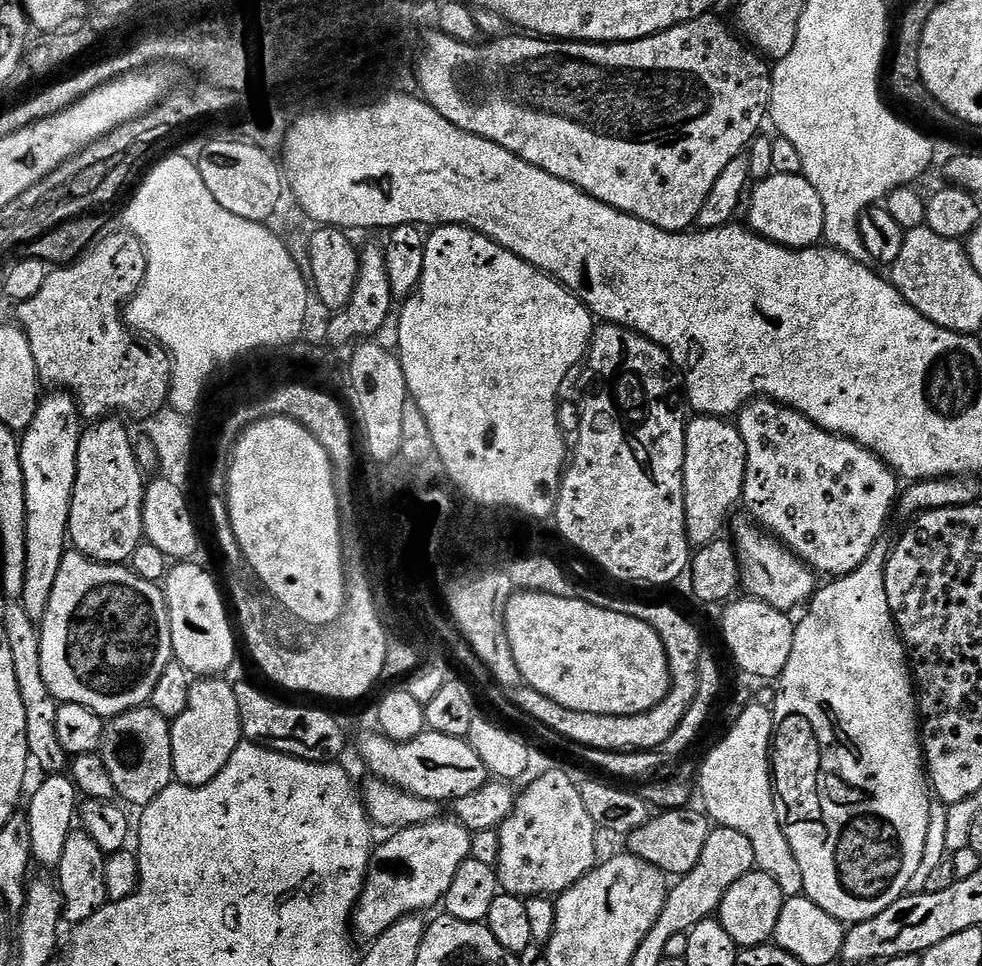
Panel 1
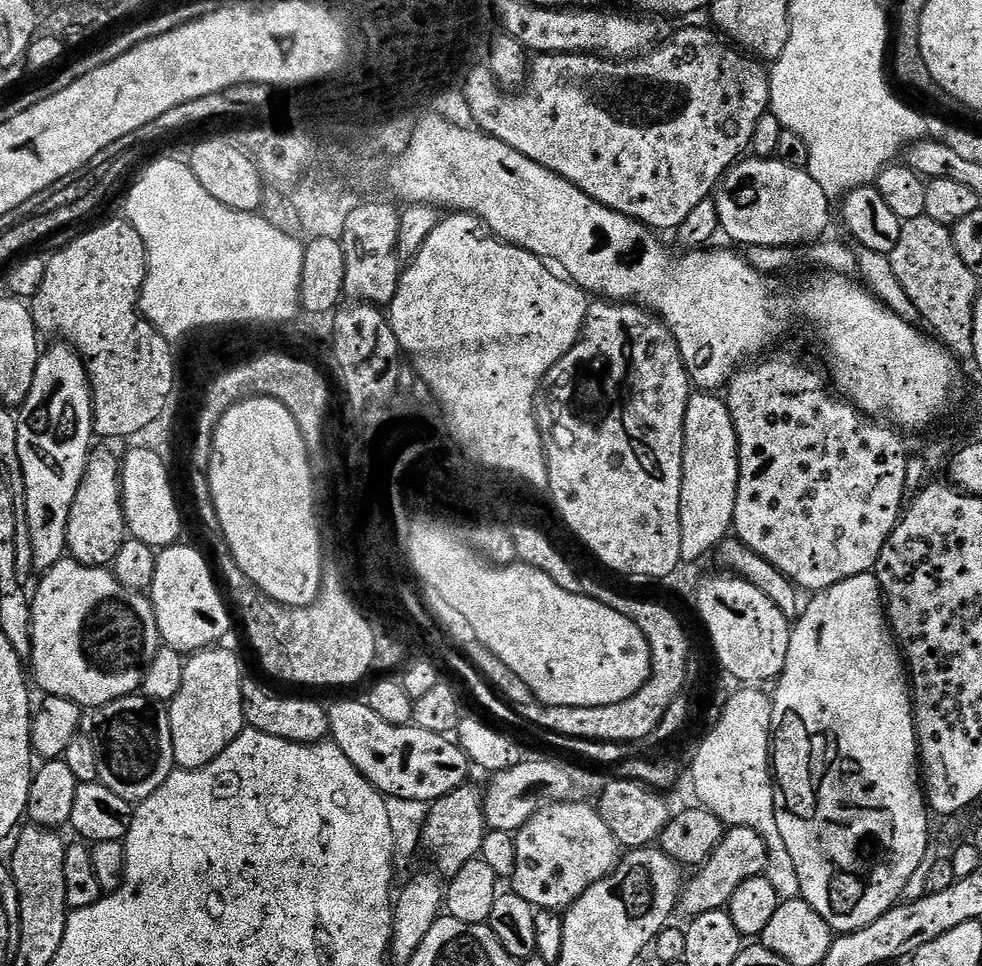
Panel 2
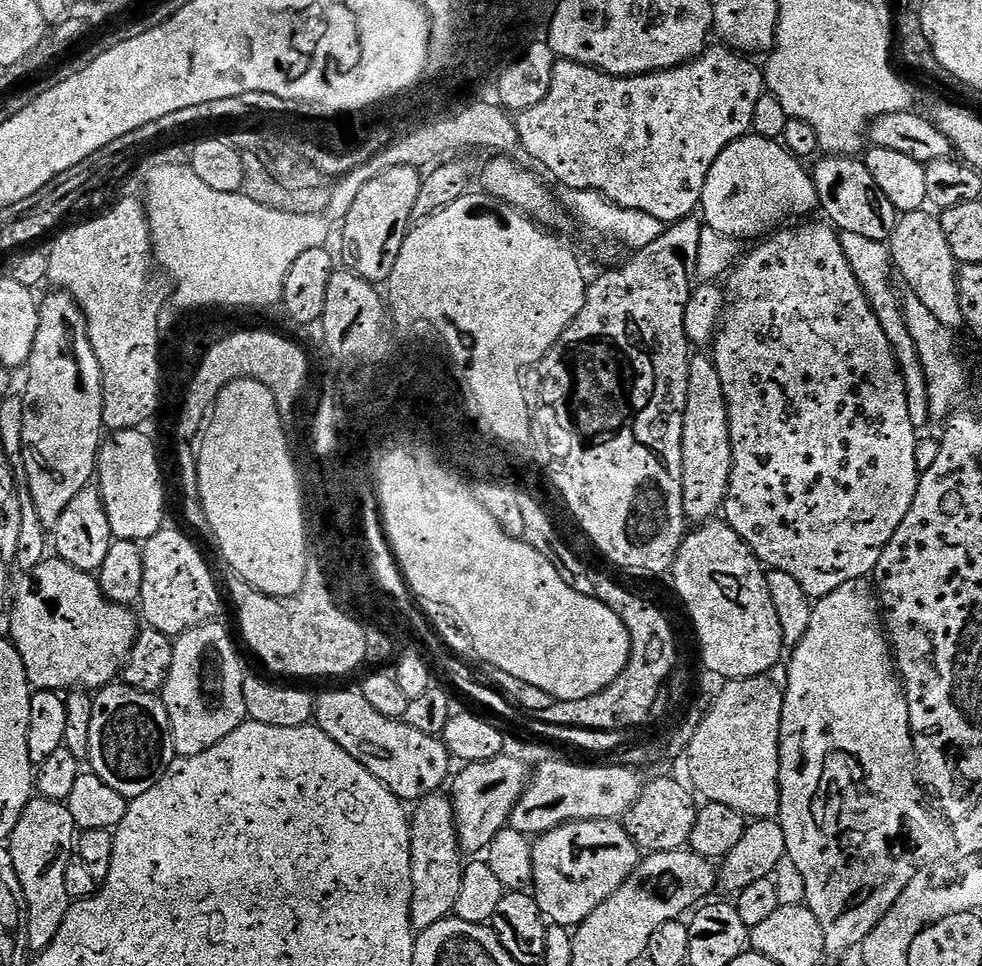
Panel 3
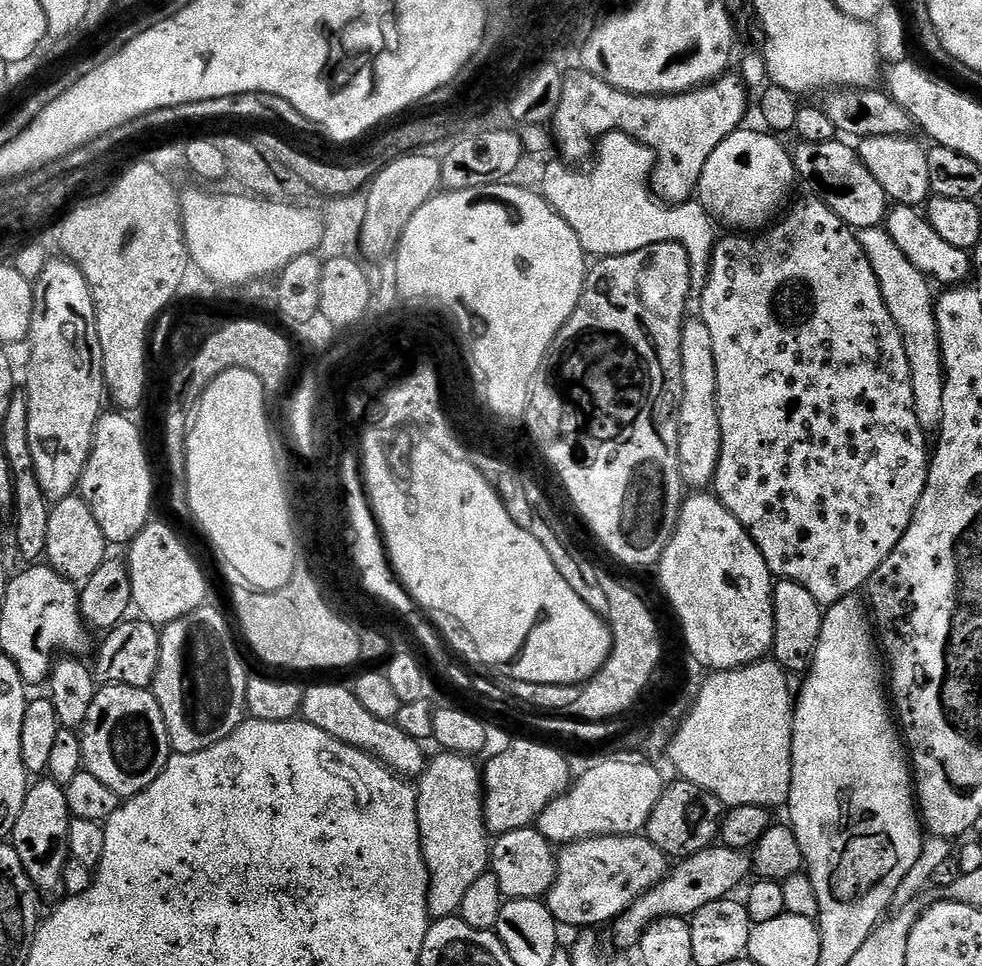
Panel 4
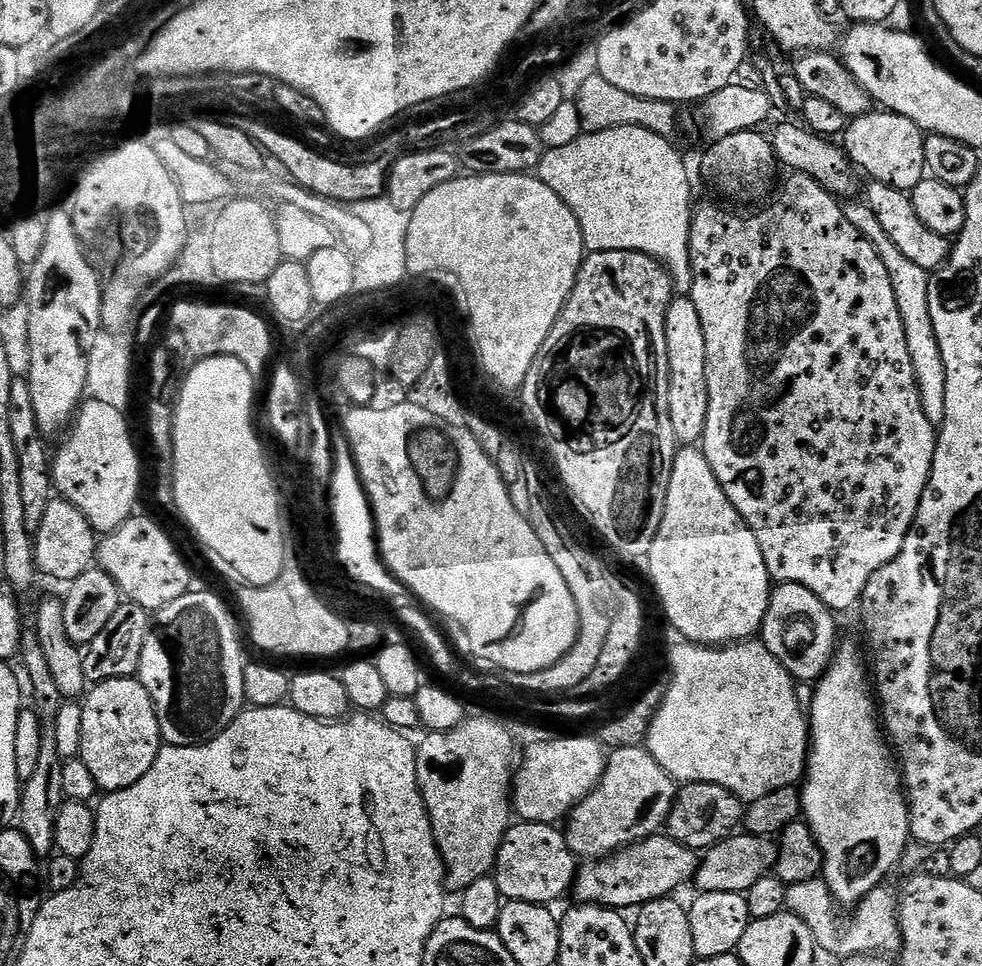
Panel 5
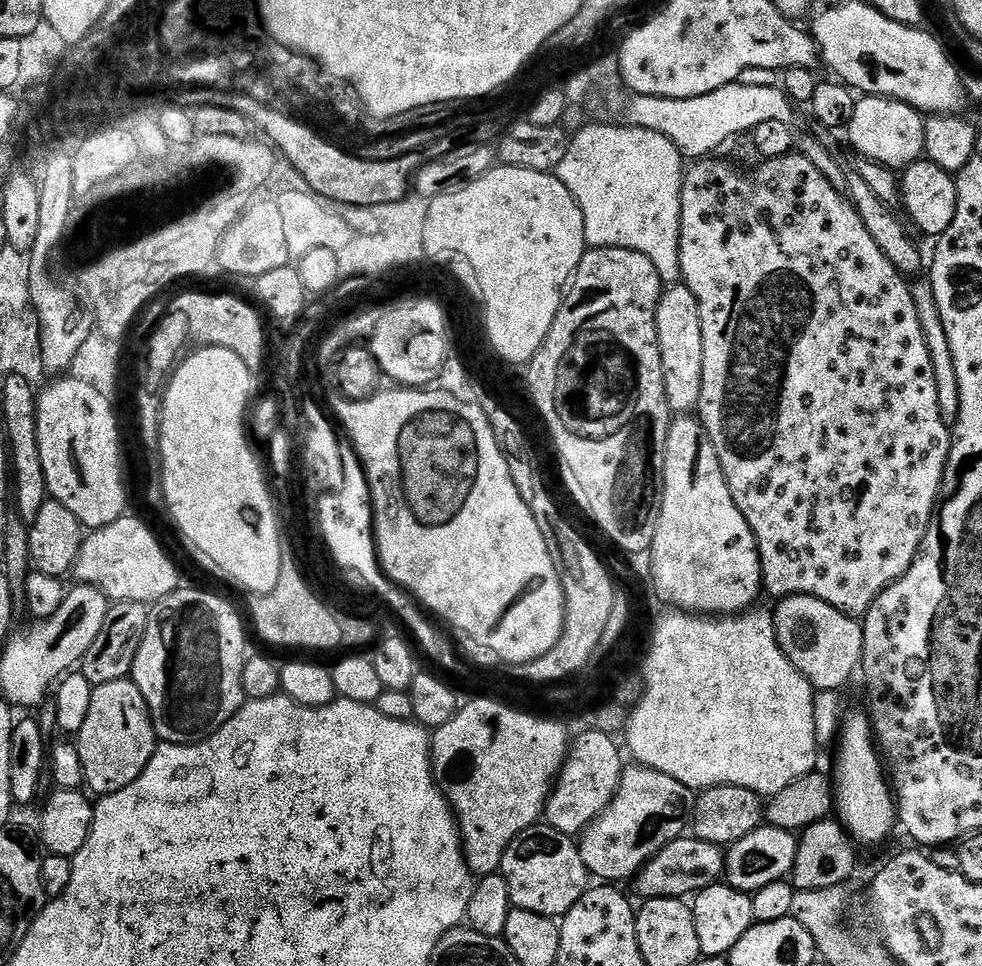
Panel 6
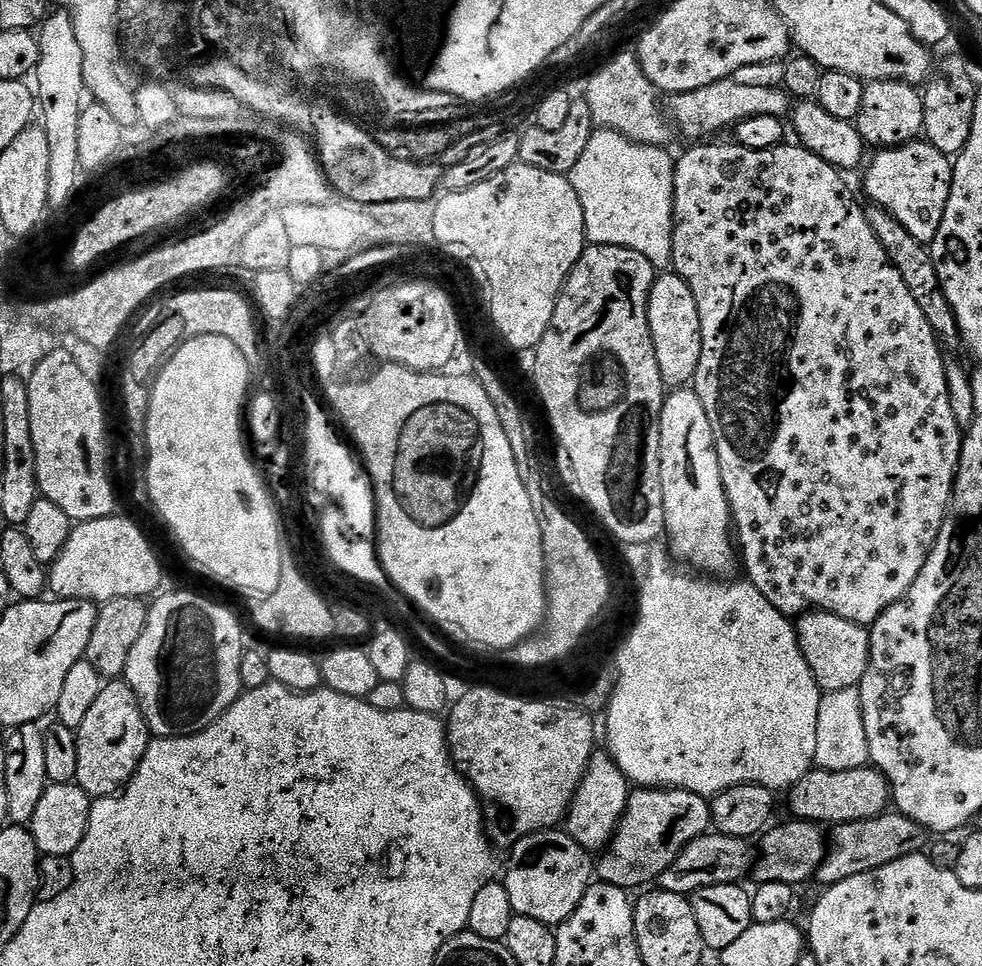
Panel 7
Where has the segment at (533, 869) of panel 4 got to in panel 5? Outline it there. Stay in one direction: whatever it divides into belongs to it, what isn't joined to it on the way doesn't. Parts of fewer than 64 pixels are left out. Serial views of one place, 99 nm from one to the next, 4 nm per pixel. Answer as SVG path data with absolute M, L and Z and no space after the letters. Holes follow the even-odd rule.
M516 822L509 827L504 836L502 846L496 855L494 879L501 897L505 901L517 900L518 902L534 902L545 906L555 905L555 900L560 900L564 895L573 891L578 871L578 858L570 850L563 831L550 824L526 824Z

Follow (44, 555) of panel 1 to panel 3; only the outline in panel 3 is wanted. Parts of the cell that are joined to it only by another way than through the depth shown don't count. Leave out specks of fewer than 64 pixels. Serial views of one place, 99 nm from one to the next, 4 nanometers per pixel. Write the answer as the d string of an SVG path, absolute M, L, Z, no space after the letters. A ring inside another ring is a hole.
M52 290L39 306L38 338L34 338L28 359L30 383L23 397L22 461L28 475L26 496L31 511L36 511L42 527L52 530L74 494L89 487L97 475L100 432L105 431L104 379L94 346L90 346L84 315L75 300L63 290Z

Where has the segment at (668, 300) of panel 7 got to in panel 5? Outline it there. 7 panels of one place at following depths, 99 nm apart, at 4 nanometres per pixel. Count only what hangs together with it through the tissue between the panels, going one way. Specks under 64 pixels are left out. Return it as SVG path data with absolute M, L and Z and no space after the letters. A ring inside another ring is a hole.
M676 296L666 310L666 344L670 378L670 423L674 426L677 441L681 445L692 446L704 438L706 412L710 410L710 390L706 386L706 334L702 334L702 318L698 318L698 310L689 297Z

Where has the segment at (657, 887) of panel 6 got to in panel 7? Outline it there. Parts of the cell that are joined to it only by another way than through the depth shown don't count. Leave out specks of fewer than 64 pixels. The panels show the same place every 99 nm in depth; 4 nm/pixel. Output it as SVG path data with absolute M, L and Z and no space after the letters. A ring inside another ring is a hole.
M705 834L697 840L691 840L670 862L670 866L660 875L659 891L673 892L679 896L688 896L706 886L719 884L740 884L743 876L747 877L754 863L754 848L748 840L739 840L733 836Z

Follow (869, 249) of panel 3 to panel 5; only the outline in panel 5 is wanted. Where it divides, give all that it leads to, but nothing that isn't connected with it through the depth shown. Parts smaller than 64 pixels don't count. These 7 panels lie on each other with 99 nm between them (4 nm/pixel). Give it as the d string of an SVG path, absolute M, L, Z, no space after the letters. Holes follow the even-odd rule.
M856 198L845 199L841 203L843 214L846 220L864 238L870 241L871 245L879 253L879 258L886 265L887 274L894 285L895 298L898 301L899 314L902 315L903 326L906 329L907 346L910 349L911 361L914 364L915 378L919 386L919 394L922 398L922 406L930 422L940 425L945 418L945 386L946 372L942 363L942 354L938 347L937 335L934 334L934 324L930 317L929 308L929 282L930 274L922 269L922 266L915 265L906 255L898 250L898 246L887 237L883 227L879 225L878 218L870 210L866 202Z

